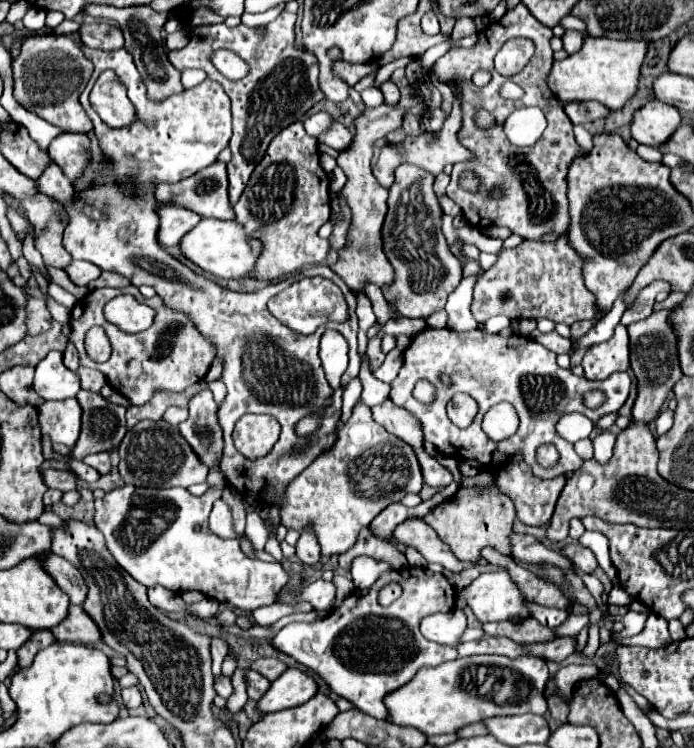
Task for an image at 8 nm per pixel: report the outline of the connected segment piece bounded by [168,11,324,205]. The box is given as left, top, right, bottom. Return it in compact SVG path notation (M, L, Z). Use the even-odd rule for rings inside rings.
M282 11L272 23L266 25L266 35L258 35L256 29L248 29L244 25L238 25L234 29L228 29L222 25L206 25L200 29L190 31L190 43L180 51L170 51L168 57L176 69L184 67L196 67L204 69L208 77L216 83L220 83L226 91L226 95L232 101L232 125L234 135L230 139L232 159L228 163L228 195L230 205L236 205L240 199L254 167L264 157L264 151L272 137L284 129L286 125L294 121L302 121L304 113L318 101L324 99L324 93L318 89L318 65L316 59L306 53L294 49L294 23L296 15ZM216 49L232 49L238 53L250 67L248 75L240 81L226 79L212 63L212 57Z

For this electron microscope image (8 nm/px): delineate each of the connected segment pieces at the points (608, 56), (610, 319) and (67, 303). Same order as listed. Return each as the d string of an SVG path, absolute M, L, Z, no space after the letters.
M586 37L580 51L568 55L562 61L554 61L548 73L548 87L560 103L568 101L598 101L608 109L620 109L634 93L638 85L640 65L644 61L646 41L616 41Z
M627 291L621 294L618 299L616 299L616 303L614 303L614 307L610 309L610 313L604 317L604 319L600 319L582 339L580 339L580 343L578 343L578 347L588 347L588 345L592 345L592 343L600 343L600 341L608 341L610 337L612 337L612 333L614 333L614 327L620 323L620 317L622 317L622 313L626 311L626 299L624 299Z
M49 283L48 293L58 303L64 305L69 310L71 310L77 303L77 299L71 293L68 293L55 283Z

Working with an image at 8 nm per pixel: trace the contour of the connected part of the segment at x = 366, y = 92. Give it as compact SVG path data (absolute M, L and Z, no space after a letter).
M368 87L361 92L361 98L367 108L374 108L384 103L384 95L378 87Z

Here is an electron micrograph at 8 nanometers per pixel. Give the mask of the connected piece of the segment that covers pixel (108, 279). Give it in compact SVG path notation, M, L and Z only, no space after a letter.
M102 271L102 275L96 281L92 281L92 285L88 285L88 287L90 289L96 289L96 287L128 287L130 284L131 282L126 277L122 277L118 273Z

